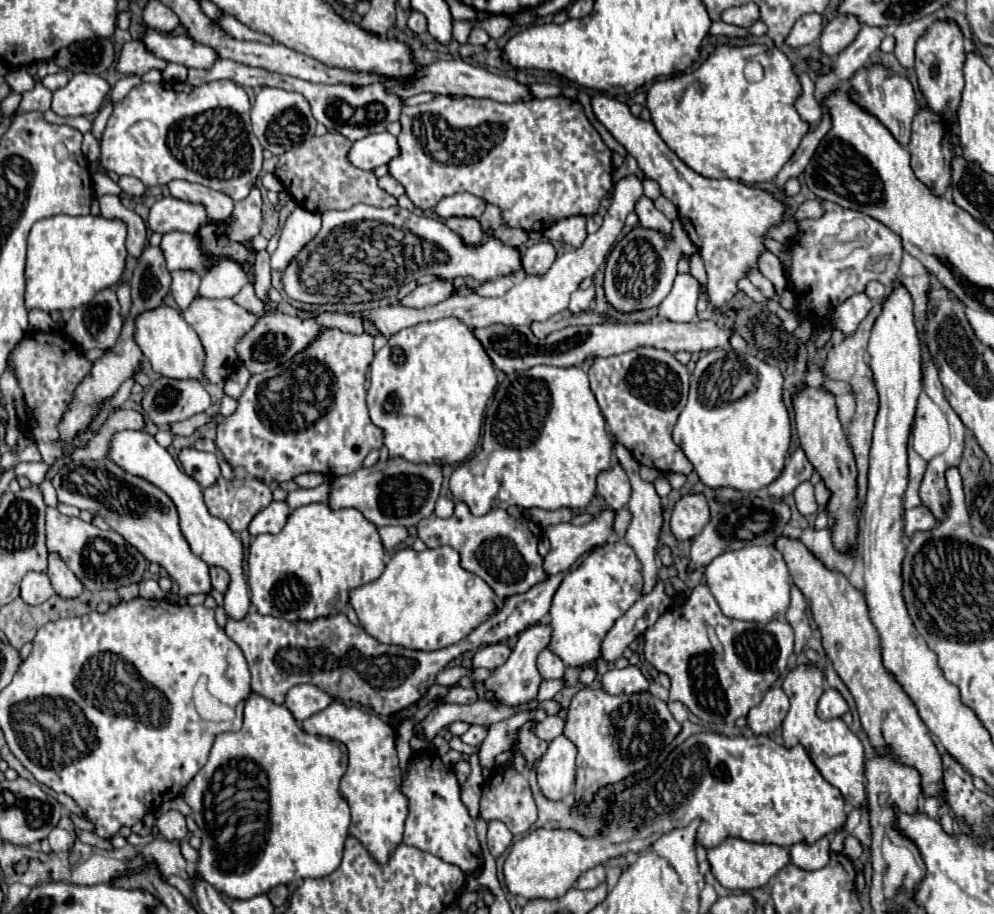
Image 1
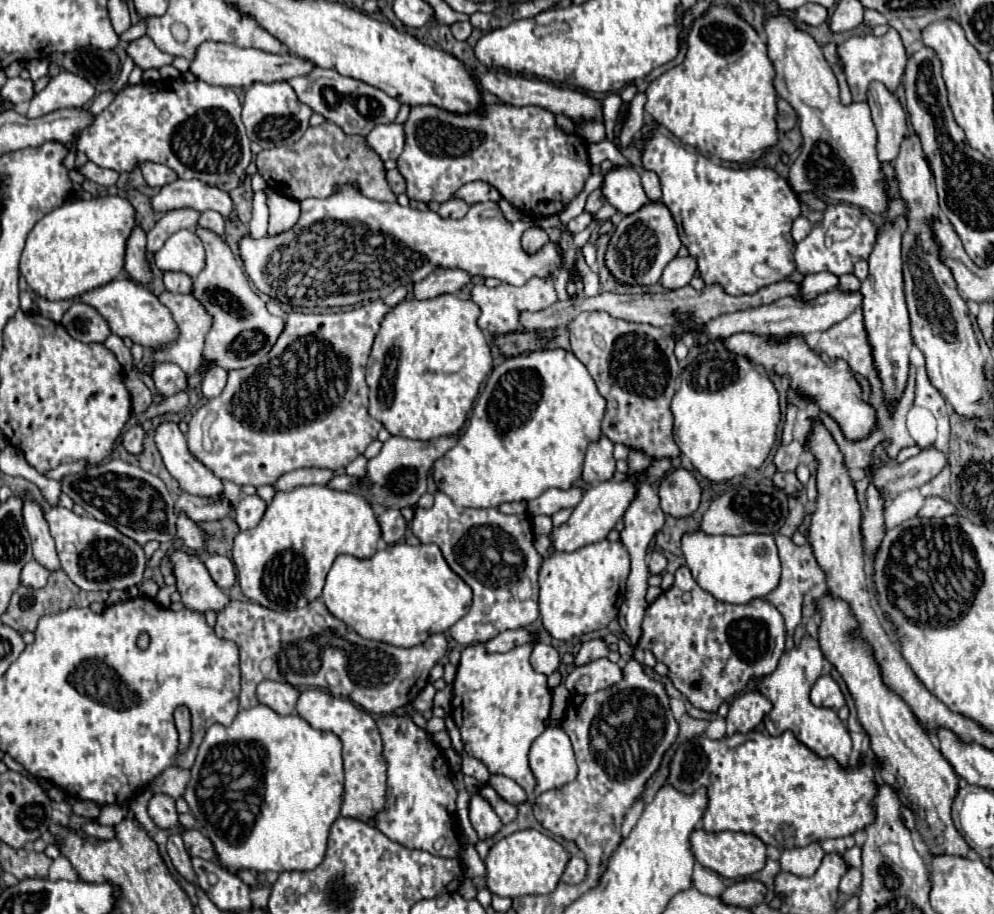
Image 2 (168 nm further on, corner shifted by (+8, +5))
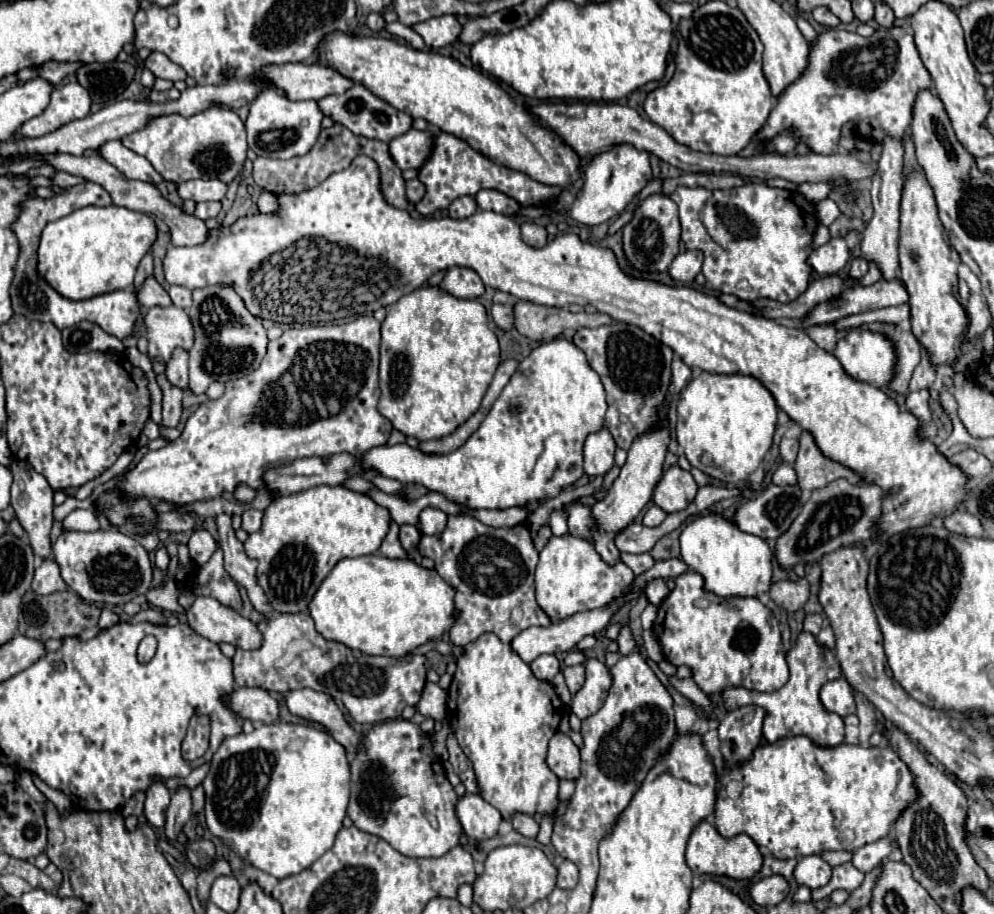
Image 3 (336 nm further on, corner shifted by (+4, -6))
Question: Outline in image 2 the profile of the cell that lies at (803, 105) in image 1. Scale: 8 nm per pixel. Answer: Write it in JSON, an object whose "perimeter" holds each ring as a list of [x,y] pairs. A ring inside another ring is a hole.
{"perimeter":[[[778,99],[778,117],[776,117],[776,121],[778,121],[780,131],[790,131],[796,125],[798,115],[794,113],[794,109],[790,109],[788,101]]]}

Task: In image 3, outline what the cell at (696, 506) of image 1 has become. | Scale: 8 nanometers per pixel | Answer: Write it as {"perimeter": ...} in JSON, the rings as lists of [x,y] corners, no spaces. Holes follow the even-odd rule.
{"perimeter":[[[670,466],[654,488],[654,504],[658,504],[666,512],[684,510],[696,496],[698,486],[690,472],[680,466]]]}

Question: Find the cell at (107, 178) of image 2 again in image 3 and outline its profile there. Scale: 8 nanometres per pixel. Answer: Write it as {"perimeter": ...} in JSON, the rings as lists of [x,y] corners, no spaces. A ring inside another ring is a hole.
{"perimeter":[[[56,172],[50,178],[50,182],[56,188],[66,188],[66,186],[74,186],[74,184],[80,184],[80,182],[86,182],[86,180],[84,178],[78,178],[78,176],[72,176],[72,174],[66,174],[66,172]]]}

